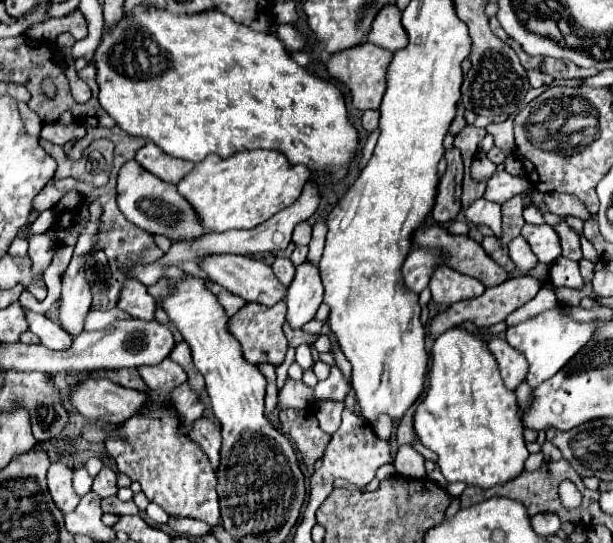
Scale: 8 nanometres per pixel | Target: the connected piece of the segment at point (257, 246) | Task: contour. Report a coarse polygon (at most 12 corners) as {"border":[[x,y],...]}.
{"border":[[307,184],[287,210],[255,230],[207,234],[199,254],[285,250],[319,204]]}

